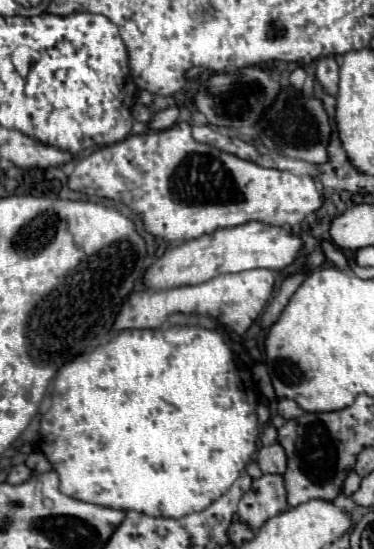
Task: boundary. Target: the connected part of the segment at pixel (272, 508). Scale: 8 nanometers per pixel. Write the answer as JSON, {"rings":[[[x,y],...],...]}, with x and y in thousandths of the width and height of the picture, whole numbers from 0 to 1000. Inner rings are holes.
{"rings":[[[703,865],[693,872],[676,872],[671,891],[644,905],[634,938],[644,953],[687,967],[714,945],[735,942],[767,923],[773,920],[757,865]]]}

